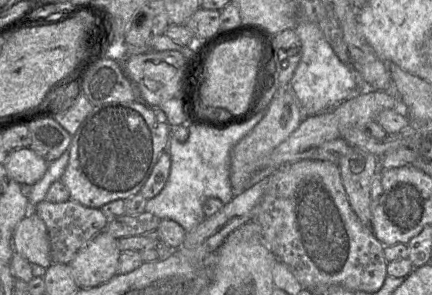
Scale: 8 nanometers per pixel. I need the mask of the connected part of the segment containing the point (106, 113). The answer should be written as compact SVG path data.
M139 101L93 106L90 113L72 136L69 146L69 161L61 177L69 191L69 200L100 209L117 199L126 200L141 190L159 156L167 151L169 144L169 123L159 109L147 107Z

